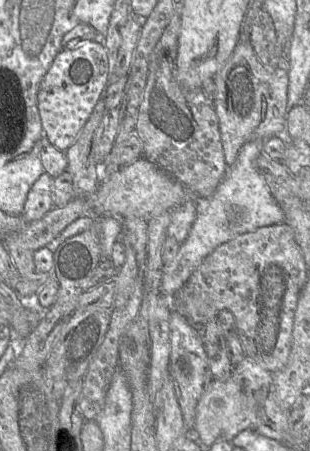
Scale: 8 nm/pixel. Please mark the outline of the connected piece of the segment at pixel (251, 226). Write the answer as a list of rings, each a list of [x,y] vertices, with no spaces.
[[[252,140],[241,147],[235,162],[227,167],[222,181],[211,196],[194,196],[194,199],[197,199],[197,209],[192,228],[188,237],[181,243],[175,258],[162,269],[161,291],[169,300],[219,245],[239,234],[284,222],[285,217],[281,207],[256,167],[256,159],[261,153],[264,140]]]

